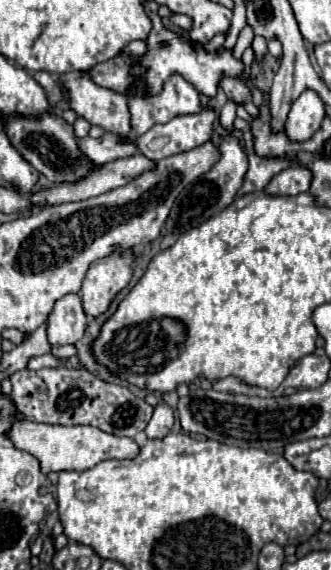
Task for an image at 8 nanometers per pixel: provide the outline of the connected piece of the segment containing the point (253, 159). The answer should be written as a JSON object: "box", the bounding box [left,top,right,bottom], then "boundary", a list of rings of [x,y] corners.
{"box":[234,118,298,196],"boundary":[[[236,118],[234,128],[244,134],[244,148],[246,148],[248,158],[250,158],[250,166],[248,166],[246,176],[244,176],[242,188],[238,190],[238,196],[244,196],[244,194],[256,192],[256,190],[264,190],[264,188],[268,186],[268,182],[270,182],[280,170],[298,166],[298,164],[296,164],[294,160],[290,160],[290,158],[262,158],[262,156],[258,156],[256,150],[254,150],[254,138],[252,138],[252,132],[250,132],[250,124],[244,122],[242,118]]]}

